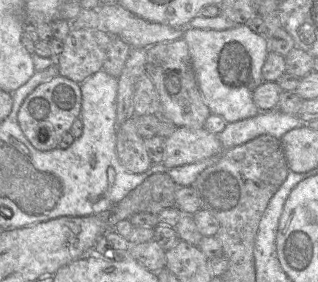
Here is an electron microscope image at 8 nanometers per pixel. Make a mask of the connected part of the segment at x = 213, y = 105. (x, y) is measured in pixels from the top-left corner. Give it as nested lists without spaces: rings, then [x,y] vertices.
[[[245,24],[225,30],[189,28],[182,38],[188,44],[197,84],[211,114],[221,116],[227,123],[256,116],[260,110],[253,101],[253,93],[264,81],[262,67],[269,53],[268,40]]]

